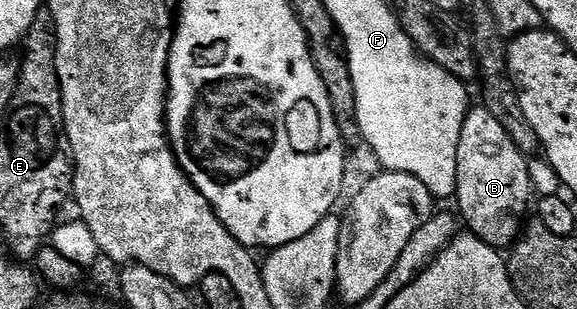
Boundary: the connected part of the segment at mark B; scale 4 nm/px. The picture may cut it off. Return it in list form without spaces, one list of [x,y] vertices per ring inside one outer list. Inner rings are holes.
[[[474,108],[464,120],[464,128],[460,132],[460,144],[456,152],[456,172],[458,173],[457,213],[461,221],[468,225],[469,233],[475,234],[481,242],[487,242],[495,248],[513,247],[518,241],[526,218],[526,205],[530,202],[530,166],[527,155],[521,154],[508,132],[504,132],[504,124],[492,116],[485,108]]]

